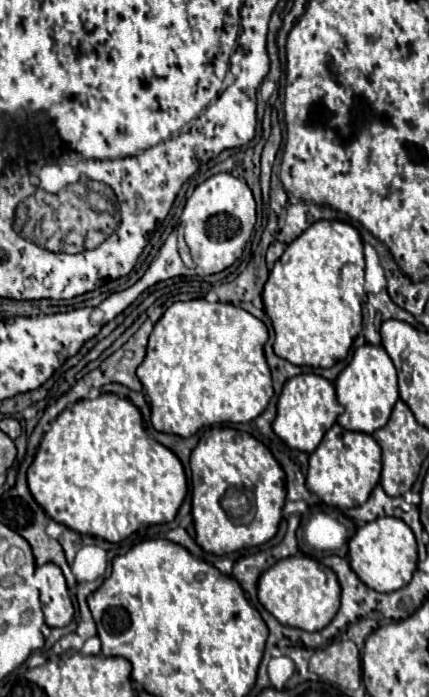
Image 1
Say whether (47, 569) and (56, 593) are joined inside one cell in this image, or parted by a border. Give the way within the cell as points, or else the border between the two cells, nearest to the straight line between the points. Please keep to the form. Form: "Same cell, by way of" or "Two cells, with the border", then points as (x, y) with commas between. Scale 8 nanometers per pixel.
Same cell, by way of (56, 592)

